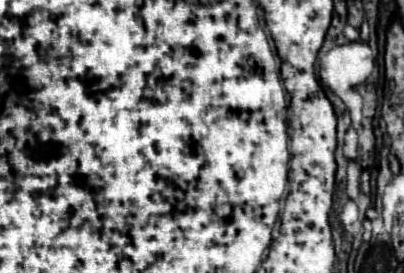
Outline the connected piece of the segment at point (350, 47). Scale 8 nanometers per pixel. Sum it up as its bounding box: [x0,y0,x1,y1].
[320,42,374,96]

